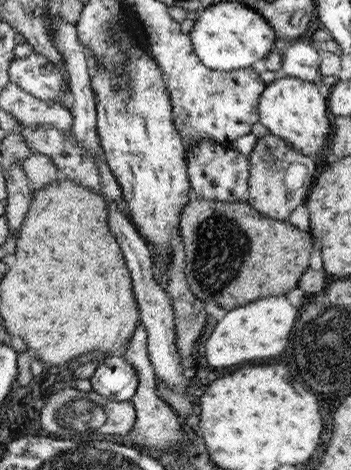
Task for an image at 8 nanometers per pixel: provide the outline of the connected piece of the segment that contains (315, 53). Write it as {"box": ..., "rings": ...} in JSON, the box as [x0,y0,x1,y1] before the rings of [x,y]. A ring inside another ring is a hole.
{"box":[281,40,321,84],"rings":[[[297,40],[286,51],[281,52],[282,70],[286,77],[304,79],[306,82],[321,84],[320,67],[321,52],[312,47],[306,40]]]}

